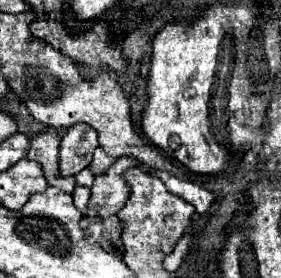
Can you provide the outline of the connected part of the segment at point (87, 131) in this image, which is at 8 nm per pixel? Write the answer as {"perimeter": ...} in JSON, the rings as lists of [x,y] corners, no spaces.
{"perimeter":[[[88,125],[70,127],[60,141],[60,167],[58,175],[76,175],[92,161],[92,153],[98,147],[98,135]]]}

